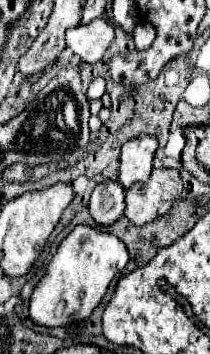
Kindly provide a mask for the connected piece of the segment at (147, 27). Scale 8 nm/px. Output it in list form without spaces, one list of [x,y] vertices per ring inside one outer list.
[[[138,23],[134,33],[132,33],[132,37],[134,37],[136,49],[138,51],[146,51],[154,43],[154,27],[150,23]]]

